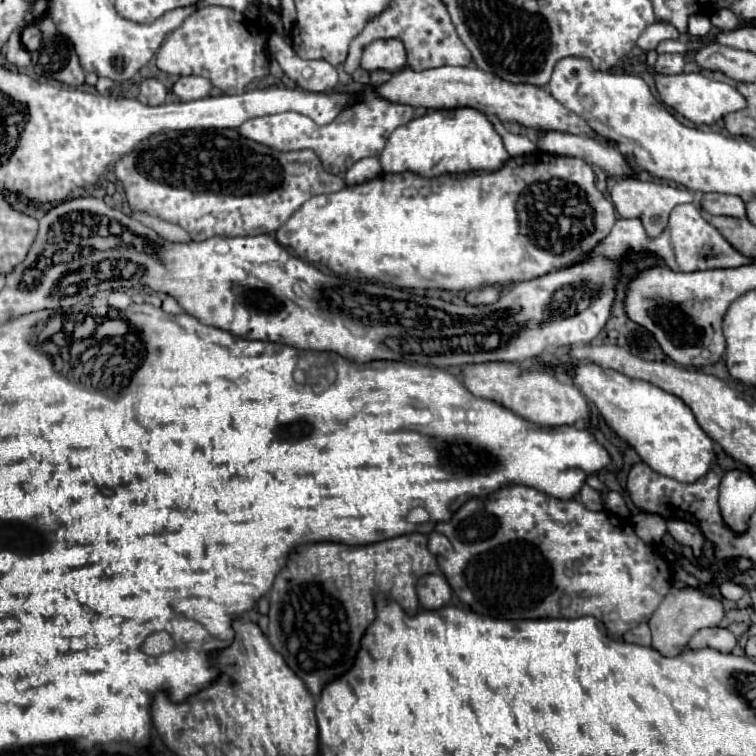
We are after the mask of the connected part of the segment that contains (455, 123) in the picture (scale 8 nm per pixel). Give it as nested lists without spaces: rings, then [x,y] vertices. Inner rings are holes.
[[[471,107],[435,109],[407,125],[397,127],[379,157],[385,173],[413,171],[423,177],[435,177],[441,173],[467,173],[467,171],[497,171],[509,153],[501,135],[485,113]]]

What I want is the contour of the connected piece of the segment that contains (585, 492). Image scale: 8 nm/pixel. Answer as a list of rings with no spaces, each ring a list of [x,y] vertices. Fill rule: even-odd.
[[[583,485],[583,487],[581,487],[579,501],[581,501],[587,509],[591,509],[591,511],[601,511],[601,509],[603,509],[603,499],[601,499],[599,491],[595,491],[595,489],[589,487],[589,485]]]

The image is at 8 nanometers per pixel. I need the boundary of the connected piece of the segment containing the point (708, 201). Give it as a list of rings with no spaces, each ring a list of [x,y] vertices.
[[[707,193],[701,199],[701,207],[709,211],[711,215],[729,215],[743,219],[747,215],[745,201],[735,195],[723,195],[723,193]]]

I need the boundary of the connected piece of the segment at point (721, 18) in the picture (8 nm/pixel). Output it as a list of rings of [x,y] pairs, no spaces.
[[[719,9],[713,17],[711,23],[719,29],[719,31],[733,31],[737,27],[741,27],[741,19],[731,11],[731,9]]]

